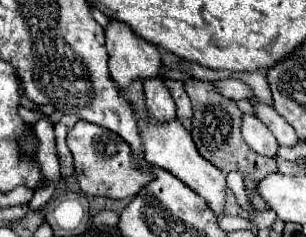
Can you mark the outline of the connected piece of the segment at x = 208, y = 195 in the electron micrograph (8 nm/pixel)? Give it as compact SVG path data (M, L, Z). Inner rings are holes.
M141 80L131 82L129 88L119 90L119 94L133 108L133 114L135 114L135 120L139 126L139 134L141 134L141 142L143 142L145 160L151 166L159 166L159 168L171 172L175 178L179 178L185 186L189 186L195 194L199 194L211 206L213 212L225 214L225 196L227 196L225 176L213 164L209 164L209 162L205 162L205 158L201 158L201 154L193 146L189 130L185 130L177 118L167 120L167 122L151 122L151 118L147 116L147 108L145 108L145 92L143 92Z

